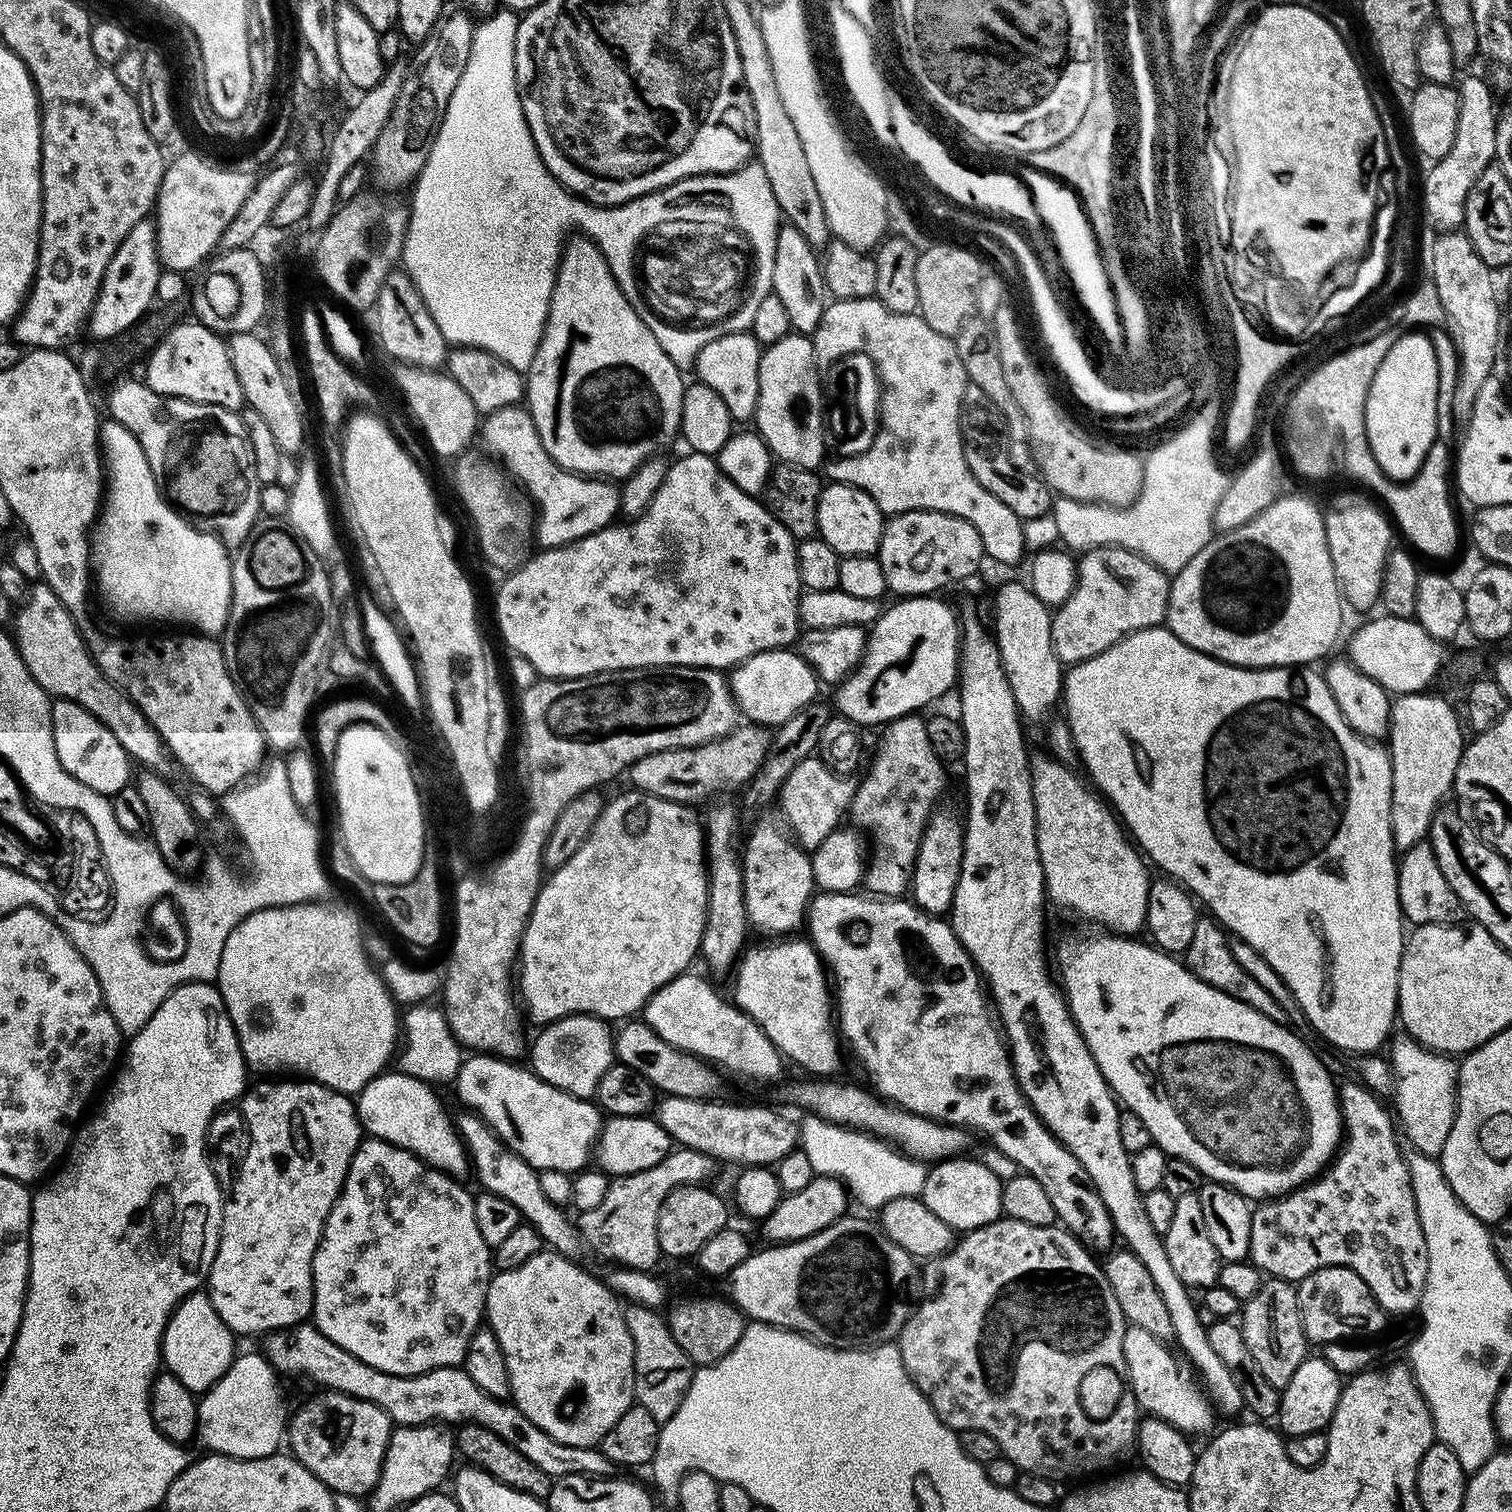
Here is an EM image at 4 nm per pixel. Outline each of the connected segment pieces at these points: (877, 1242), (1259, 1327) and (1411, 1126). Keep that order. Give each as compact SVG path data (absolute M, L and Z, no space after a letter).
M845 1214L830 1226L810 1234L810 1238L792 1240L788 1244L773 1243L742 1262L727 1277L727 1295L749 1321L773 1324L798 1332L830 1348L875 1348L878 1344L893 1343L899 1337L909 1316L914 1299L912 1287L921 1279L922 1272L916 1257L910 1255L898 1242L891 1240L875 1219Z
M1265 1279L1261 1283L1258 1294L1254 1294L1254 1298L1250 1298L1243 1305L1244 1320L1239 1321L1242 1334L1246 1338L1246 1346L1250 1346L1250 1354L1254 1354L1254 1362L1258 1362L1258 1370L1262 1370L1262 1375L1266 1377L1266 1382L1270 1382L1270 1386L1281 1390L1288 1385L1290 1378L1294 1378L1294 1370L1302 1366L1302 1362L1309 1355L1308 1348L1310 1349L1310 1341L1305 1336L1302 1326L1296 1289L1297 1285L1290 1280Z
M1400 1034L1394 1040L1391 1041L1390 1061L1395 1080L1394 1112L1398 1117L1399 1127L1418 1151L1424 1155L1439 1157L1440 1151L1446 1146L1446 1138L1450 1138L1450 1130L1456 1117L1457 1061L1443 1052L1431 1052L1407 1034Z

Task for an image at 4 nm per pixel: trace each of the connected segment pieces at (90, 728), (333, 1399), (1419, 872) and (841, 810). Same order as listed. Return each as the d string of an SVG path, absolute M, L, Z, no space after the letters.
M53 699L52 729L54 750L58 750L58 762L62 762L66 774L78 778L82 786L90 786L90 790L109 798L118 794L118 790L129 787L134 776L133 761L128 759L126 750L122 750L122 742L118 742L94 714L69 700Z
M324 1390L321 1396L312 1396L296 1413L291 1413L286 1424L286 1444L289 1444L291 1455L310 1474L314 1474L336 1496L367 1497L374 1490L380 1477L382 1462L386 1454L386 1446L392 1437L393 1422L382 1410L382 1406L374 1406L374 1402L366 1402L362 1398L347 1396L345 1392Z
M1427 839L1410 846L1410 850L1399 857L1396 885L1400 915L1409 925L1458 924L1465 919L1462 902L1458 894L1454 894L1450 882L1446 882L1446 874L1442 874L1442 866L1438 866L1438 858L1434 858L1434 850Z
M813 754L798 762L780 787L778 805L783 823L791 833L797 844L805 850L814 850L822 846L822 842L831 832L841 827L840 819L845 819L846 813L851 809L852 799L856 793L857 781L852 776L840 776L830 771L821 762L819 755Z

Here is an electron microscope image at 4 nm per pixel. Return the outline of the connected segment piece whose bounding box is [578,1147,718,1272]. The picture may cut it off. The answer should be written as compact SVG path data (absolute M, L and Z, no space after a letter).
M677 1147L669 1152L666 1158L662 1158L662 1162L658 1162L658 1166L650 1166L650 1170L615 1177L609 1183L606 1198L602 1198L601 1204L594 1206L594 1210L579 1213L578 1227L581 1236L584 1237L585 1245L591 1251L593 1248L602 1259L608 1260L604 1262L611 1262L613 1265L626 1268L637 1268L643 1272L652 1272L655 1264L662 1260L662 1253L658 1246L658 1210L662 1210L662 1202L666 1202L668 1195L683 1184L703 1185L708 1182L715 1168L718 1168L718 1164L711 1156L702 1154L693 1148Z

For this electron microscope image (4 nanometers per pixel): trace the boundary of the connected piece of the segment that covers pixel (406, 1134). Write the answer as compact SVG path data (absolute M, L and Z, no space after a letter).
M399 1070L383 1072L357 1095L356 1112L359 1114L361 1127L373 1139L398 1145L415 1154L429 1167L453 1178L462 1178L470 1170L467 1149L451 1115L448 1116L434 1091L436 1090L429 1083Z

